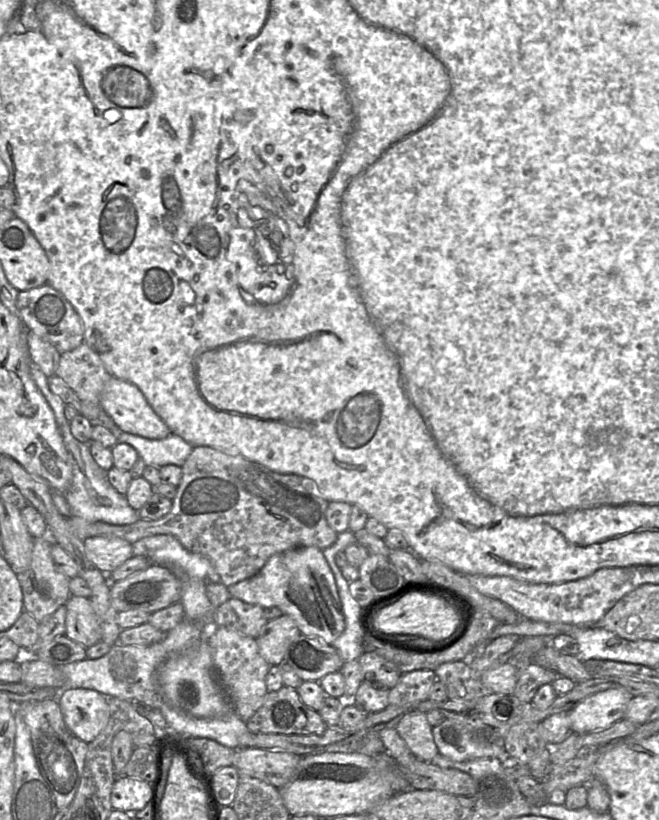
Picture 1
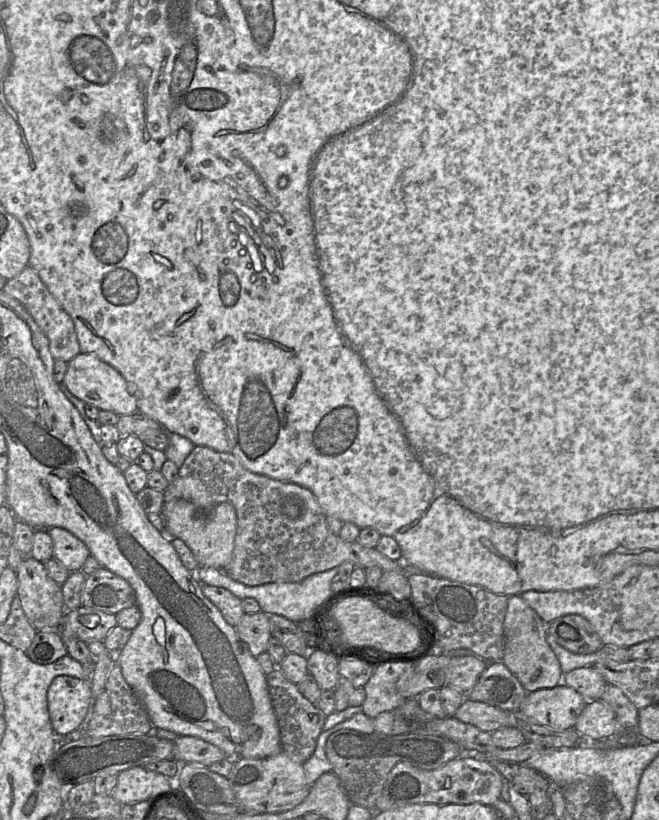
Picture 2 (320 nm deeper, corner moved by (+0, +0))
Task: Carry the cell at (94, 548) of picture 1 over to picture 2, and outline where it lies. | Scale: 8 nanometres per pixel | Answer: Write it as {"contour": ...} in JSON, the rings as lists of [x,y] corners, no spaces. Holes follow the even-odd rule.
{"contour":[[[53,527],[48,533],[53,540],[53,557],[70,573],[80,571],[91,555],[86,544],[64,528]]]}

